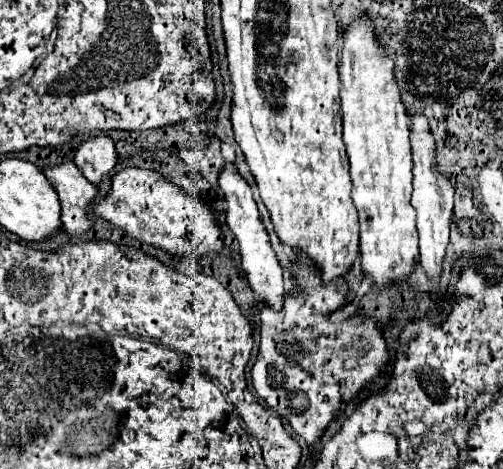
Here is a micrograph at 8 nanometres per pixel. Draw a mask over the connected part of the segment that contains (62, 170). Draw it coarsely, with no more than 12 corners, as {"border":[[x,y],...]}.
{"border":[[73,161],[43,173],[59,195],[63,227],[79,237],[91,227],[97,193]]}

